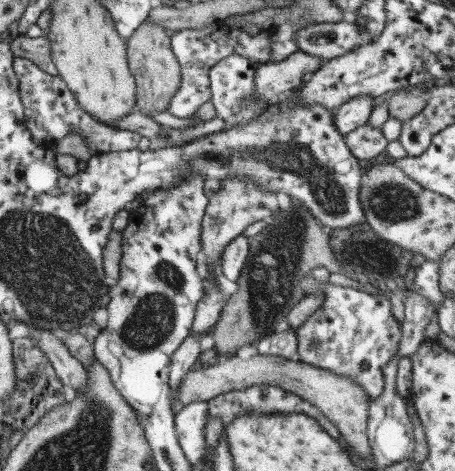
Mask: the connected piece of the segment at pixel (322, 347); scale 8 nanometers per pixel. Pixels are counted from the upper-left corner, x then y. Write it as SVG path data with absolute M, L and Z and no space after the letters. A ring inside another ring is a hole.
M325 285L323 297L325 297L323 303L313 311L313 315L309 315L307 321L299 329L295 329L299 361L309 367L317 367L321 371L331 371L341 379L349 379L351 383L361 385L367 399L373 401L383 393L383 367L395 355L401 339L401 325L391 313L391 303L383 295L367 295L355 289L337 287L337 285ZM313 339L317 339L315 347L309 345Z

